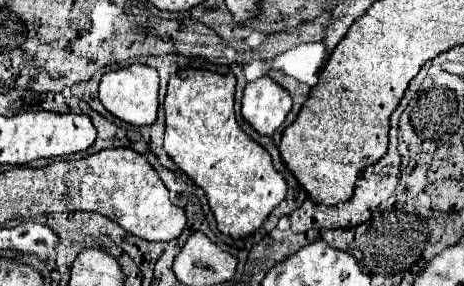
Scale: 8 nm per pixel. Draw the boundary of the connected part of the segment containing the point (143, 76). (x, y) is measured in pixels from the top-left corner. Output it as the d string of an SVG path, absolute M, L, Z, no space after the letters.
M131 64L119 70L105 72L101 76L99 100L105 106L105 110L117 116L119 120L133 126L143 126L143 124L153 124L157 118L157 106L159 106L157 90L159 90L159 72L145 64Z

